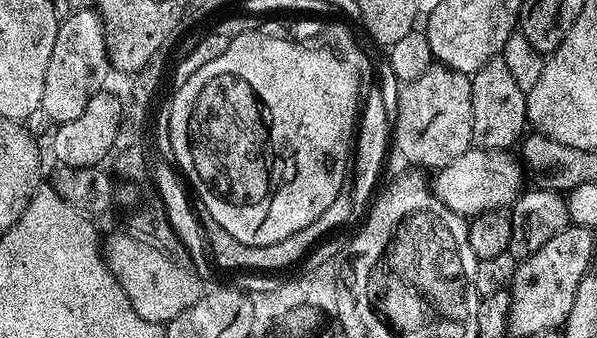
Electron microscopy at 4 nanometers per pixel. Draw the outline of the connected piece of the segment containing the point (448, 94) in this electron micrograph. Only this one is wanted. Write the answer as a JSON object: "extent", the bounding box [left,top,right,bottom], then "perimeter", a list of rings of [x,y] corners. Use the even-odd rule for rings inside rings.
{"extent":[395,65,473,169],"perimeter":[[[434,65],[427,69],[427,73],[423,73],[423,77],[419,77],[416,81],[404,84],[400,88],[401,92],[397,95],[397,109],[395,105],[395,147],[401,150],[401,155],[409,163],[414,163],[414,168],[425,169],[421,167],[433,167],[432,169],[440,169],[451,165],[451,161],[456,161],[459,157],[463,157],[463,153],[467,153],[473,146],[473,81],[470,76],[459,73],[450,67],[442,67]]]}

